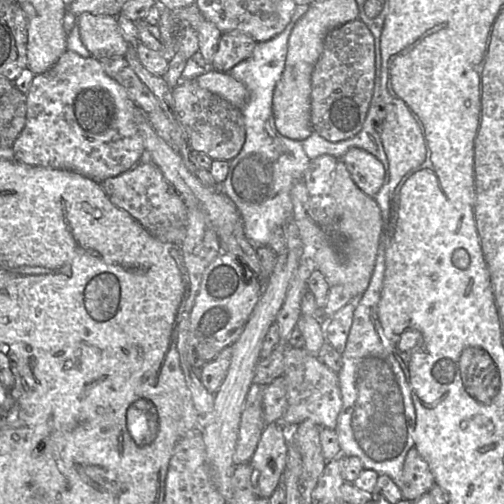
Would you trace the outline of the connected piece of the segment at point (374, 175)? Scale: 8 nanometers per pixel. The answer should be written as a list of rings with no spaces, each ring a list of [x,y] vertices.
[[[351,148],[342,157],[352,180],[366,195],[374,199],[384,183],[383,164],[369,152]]]

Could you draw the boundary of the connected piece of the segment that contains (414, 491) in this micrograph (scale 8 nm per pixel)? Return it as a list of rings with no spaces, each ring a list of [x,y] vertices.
[[[415,447],[407,453],[401,477],[394,482],[398,485],[403,499],[411,502],[428,493],[435,484],[427,462]]]

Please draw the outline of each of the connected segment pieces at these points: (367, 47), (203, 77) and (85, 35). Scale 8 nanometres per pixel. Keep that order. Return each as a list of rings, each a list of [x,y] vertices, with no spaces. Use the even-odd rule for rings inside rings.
[[[359,18],[332,29],[311,77],[311,124],[330,142],[356,136],[366,120],[375,88],[375,42]]]
[[[208,69],[194,80],[201,88],[219,95],[241,111],[249,100],[246,86],[230,73]]]
[[[83,13],[76,17],[83,45],[95,57],[124,56],[128,43],[123,38],[115,16]]]

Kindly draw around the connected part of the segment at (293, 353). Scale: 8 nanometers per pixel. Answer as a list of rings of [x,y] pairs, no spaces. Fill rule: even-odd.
[[[288,347],[284,353],[284,370],[281,376],[286,384],[287,407],[275,422],[283,427],[284,432],[296,428],[305,420],[314,422],[319,428],[336,428],[342,398],[339,378],[335,372],[304,348]]]

